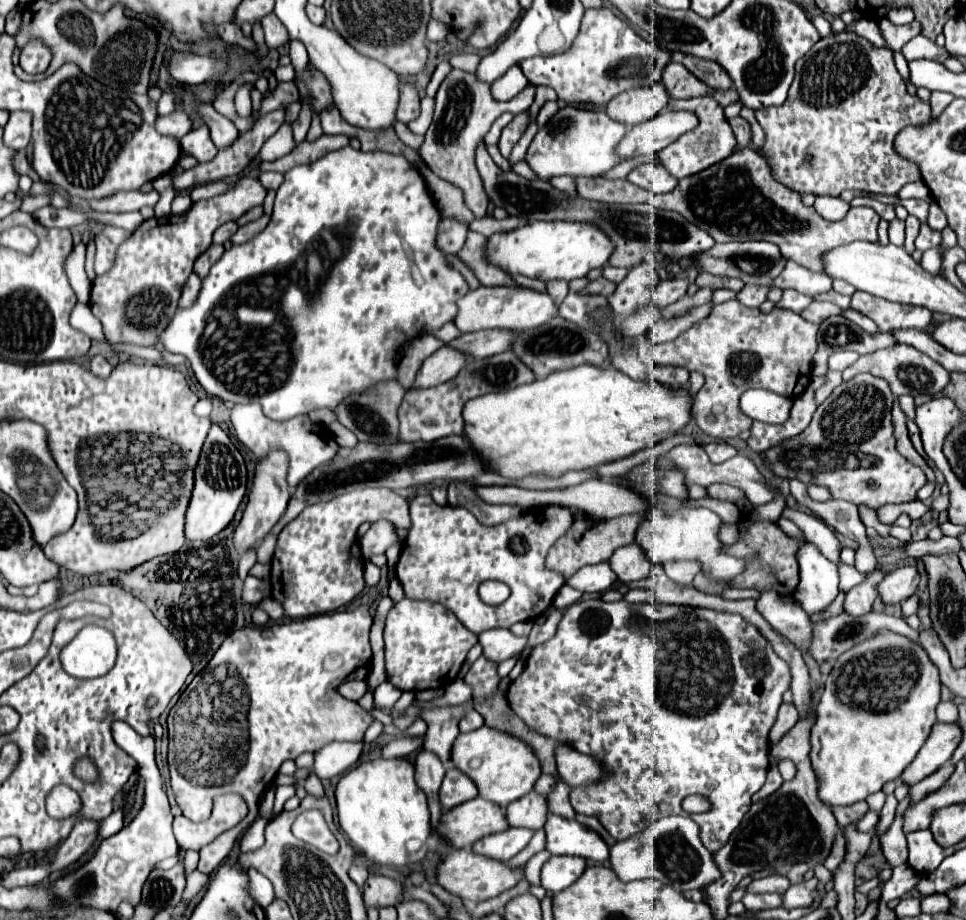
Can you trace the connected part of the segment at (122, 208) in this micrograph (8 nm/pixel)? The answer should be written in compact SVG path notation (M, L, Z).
M121 190L113 196L101 198L101 200L87 200L93 210L99 212L133 212L141 210L143 206L155 206L159 200L159 194L155 190L151 192L139 192L139 190Z

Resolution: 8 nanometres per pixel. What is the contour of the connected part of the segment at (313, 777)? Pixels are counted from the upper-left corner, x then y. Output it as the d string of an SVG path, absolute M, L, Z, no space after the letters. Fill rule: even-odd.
M311 772L311 774L305 778L303 786L305 786L305 790L307 790L309 794L315 794L315 796L323 796L323 786L321 786L321 780L319 780L319 776L317 776L315 772Z

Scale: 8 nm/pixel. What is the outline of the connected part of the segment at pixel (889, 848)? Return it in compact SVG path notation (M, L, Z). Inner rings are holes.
M908 794L899 802L891 828L879 839L882 854L892 867L906 863L908 858L906 835L902 830L902 813L908 808L909 803Z

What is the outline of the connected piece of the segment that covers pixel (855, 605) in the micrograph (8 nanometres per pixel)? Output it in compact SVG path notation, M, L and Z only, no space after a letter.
M879 568L877 572L869 574L867 580L863 584L857 584L853 586L849 592L847 592L847 598L845 598L845 612L849 612L851 616L861 616L865 612L871 610L875 598L877 598L877 584L887 576L889 572Z

